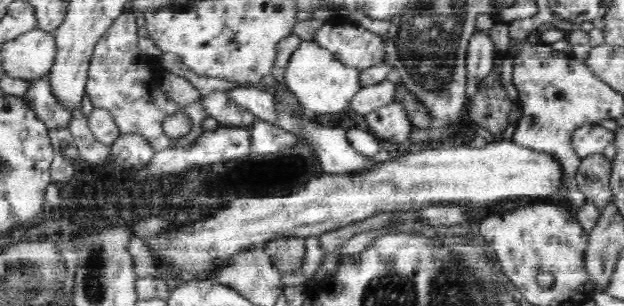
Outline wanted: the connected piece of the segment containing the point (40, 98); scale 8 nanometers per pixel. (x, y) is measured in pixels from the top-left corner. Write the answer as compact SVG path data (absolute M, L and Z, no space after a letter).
M49 78L31 83L31 90L24 96L27 105L34 110L38 119L46 125L49 131L68 129L71 124L72 114L64 106L58 104L50 92Z

